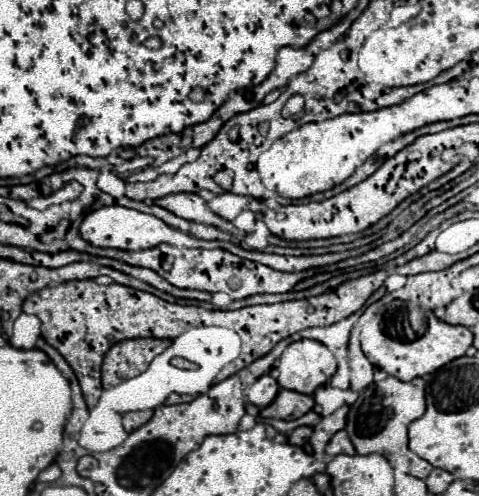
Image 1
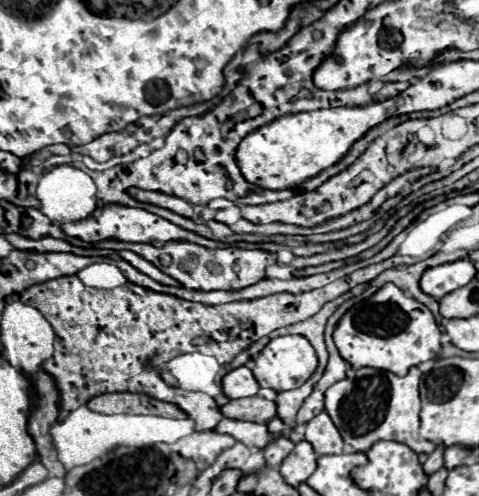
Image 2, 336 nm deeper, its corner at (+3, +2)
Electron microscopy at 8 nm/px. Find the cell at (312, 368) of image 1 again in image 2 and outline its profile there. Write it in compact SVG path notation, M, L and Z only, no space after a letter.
M285 335L271 339L269 345L257 355L253 375L261 387L275 389L277 393L301 387L317 369L317 353L303 335Z

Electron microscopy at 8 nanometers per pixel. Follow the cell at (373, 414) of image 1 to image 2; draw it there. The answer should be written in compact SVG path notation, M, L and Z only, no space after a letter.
M411 367L405 377L379 369L351 369L347 377L325 391L325 409L339 429L343 441L353 449L367 453L377 441L397 441L411 447L413 453L433 453L435 445L421 445L419 426L421 399L419 384L422 373Z

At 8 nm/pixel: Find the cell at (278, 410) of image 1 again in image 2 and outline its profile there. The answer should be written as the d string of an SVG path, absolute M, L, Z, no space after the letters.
M255 395L245 399L233 399L227 405L223 405L221 411L229 419L249 419L257 423L269 423L277 415L277 403Z

